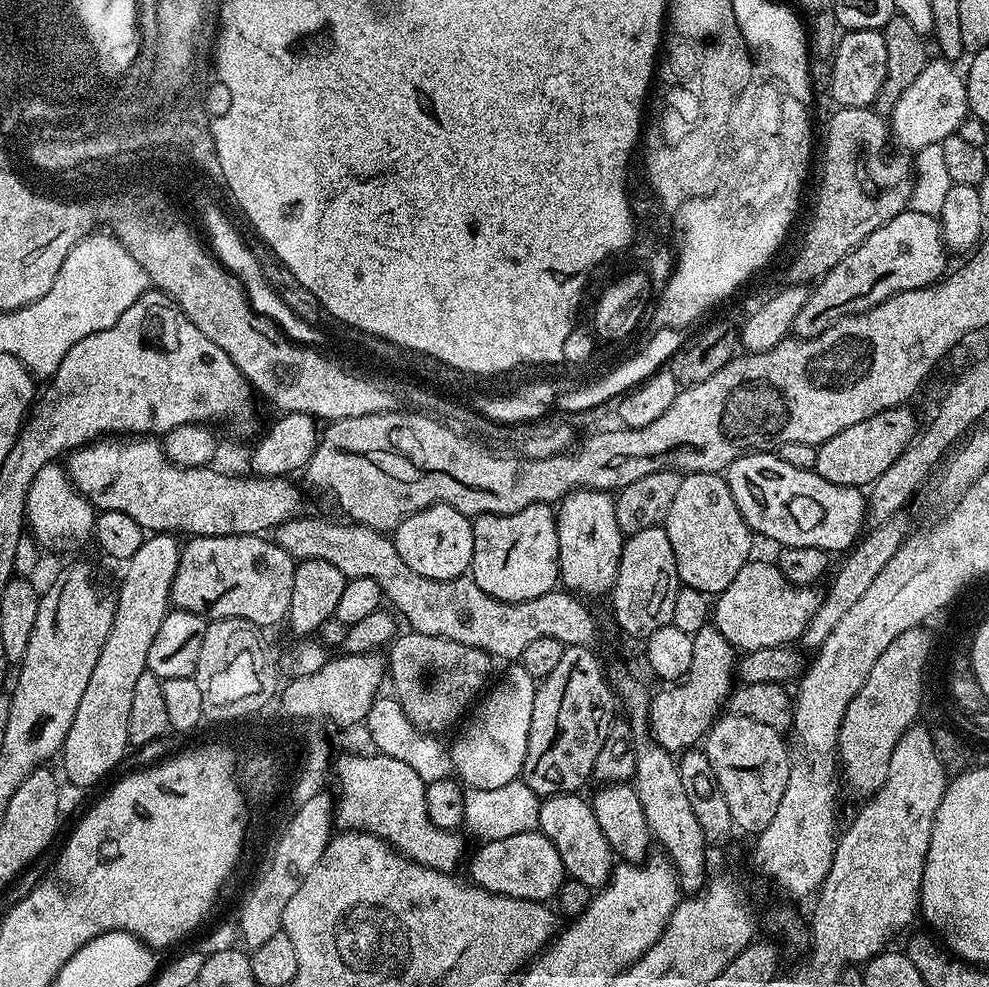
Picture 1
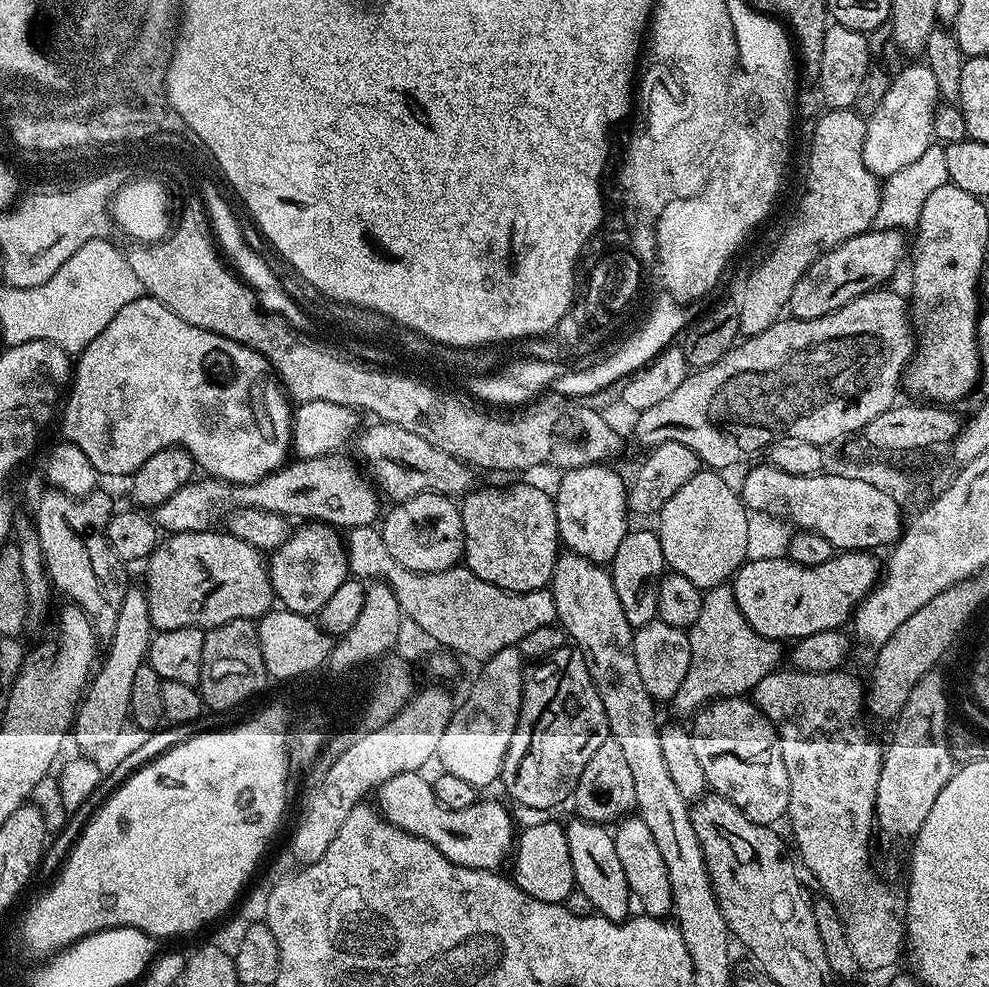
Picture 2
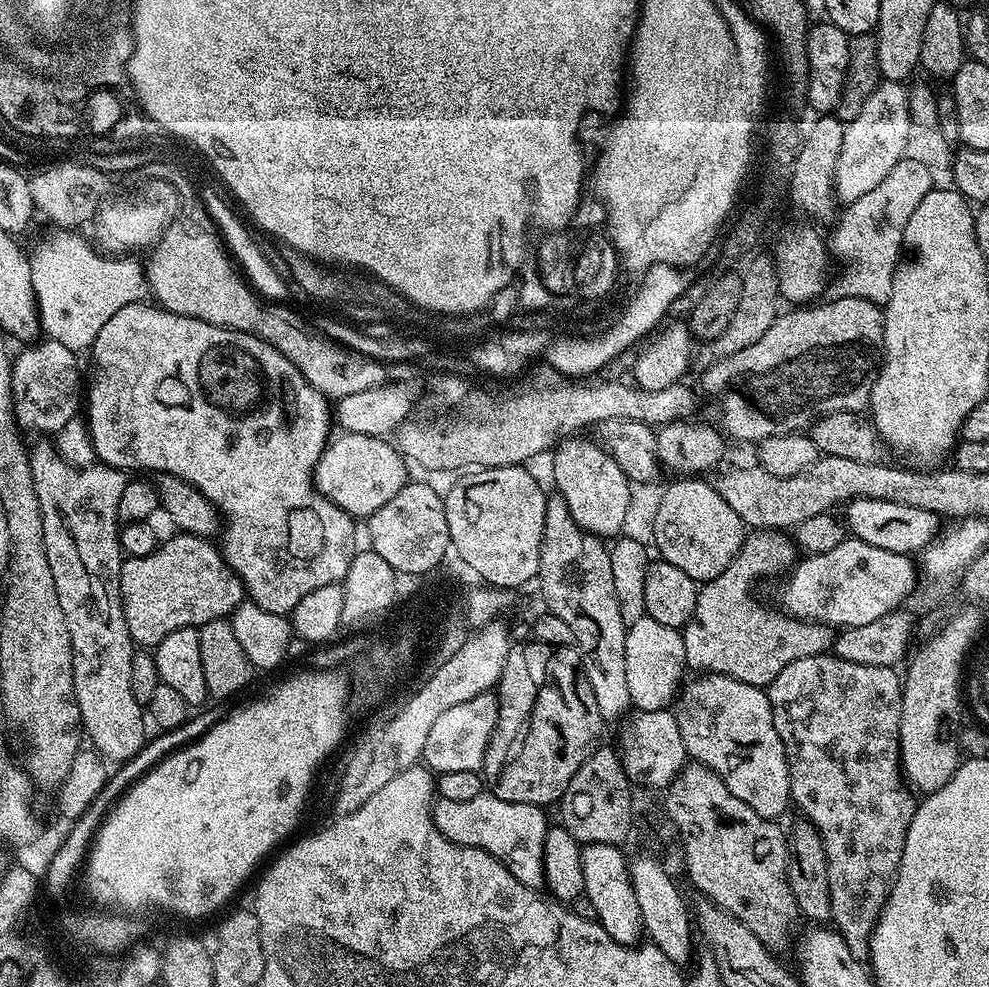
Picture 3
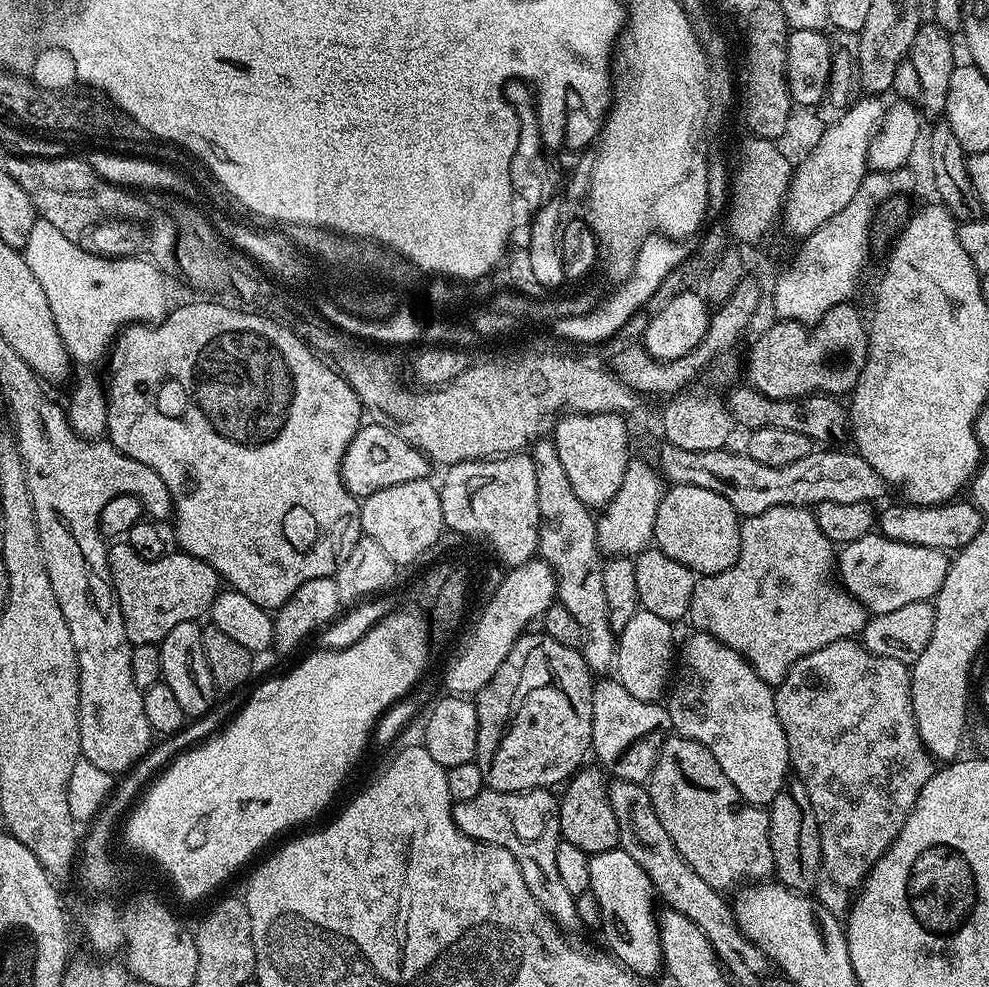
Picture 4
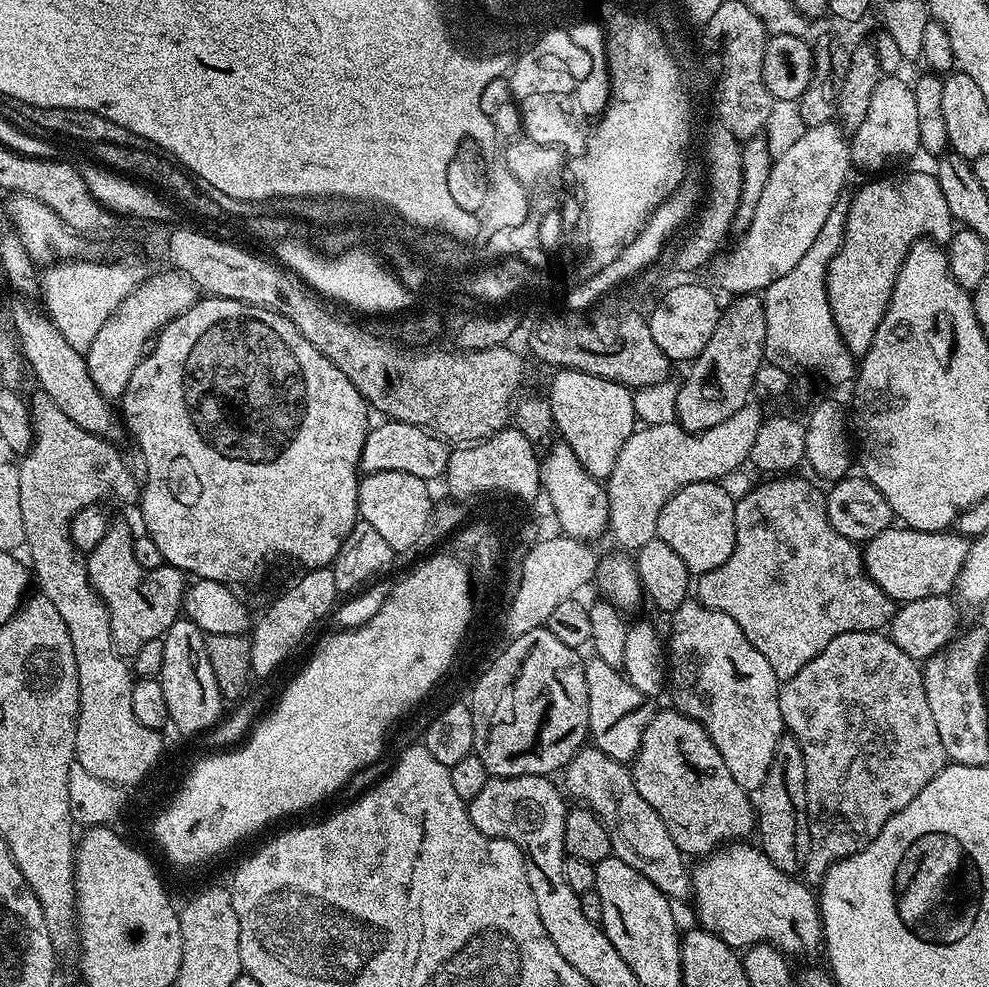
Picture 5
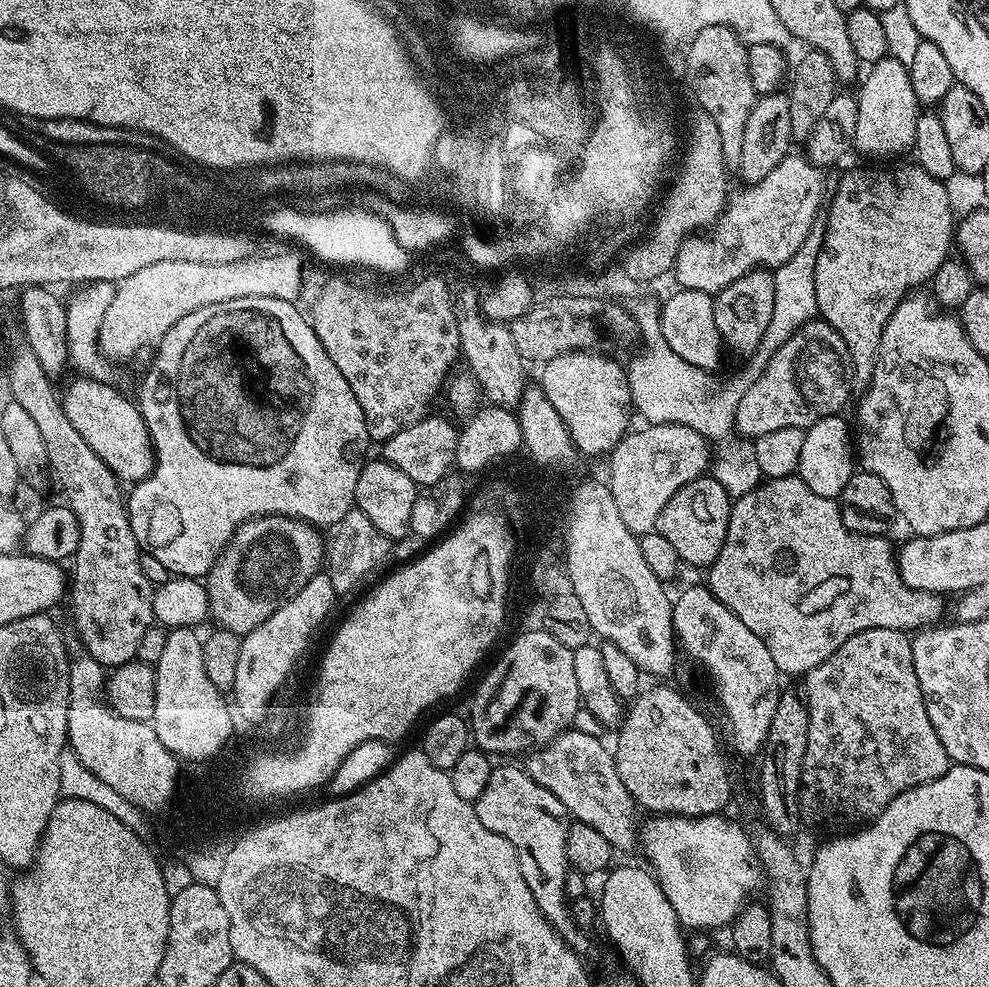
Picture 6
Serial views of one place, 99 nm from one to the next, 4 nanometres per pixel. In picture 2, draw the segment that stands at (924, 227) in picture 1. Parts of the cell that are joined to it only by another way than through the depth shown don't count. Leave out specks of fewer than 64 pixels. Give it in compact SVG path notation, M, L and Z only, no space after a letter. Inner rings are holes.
M895 228L869 230L858 234L854 238L850 238L846 242L842 242L833 252L822 254L809 266L806 274L802 274L802 278L798 278L798 286L794 286L794 294L790 294L788 299L787 311L797 320L822 318L822 314L830 314L834 310L846 306L846 302L850 302L862 294L873 292L874 289L887 285L889 283L888 279L895 274L896 267L903 260L905 263L906 244L904 248L904 235L903 231Z

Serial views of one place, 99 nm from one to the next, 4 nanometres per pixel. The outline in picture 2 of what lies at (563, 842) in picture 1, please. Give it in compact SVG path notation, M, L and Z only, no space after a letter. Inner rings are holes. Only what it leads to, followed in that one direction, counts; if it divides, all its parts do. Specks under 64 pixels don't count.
M572 818L572 821L566 824L565 834L569 843L570 861L573 862L575 887L590 898L599 915L617 922L629 919L630 893L626 873L618 859L618 850L614 850L613 833L605 825L595 824L593 820Z

